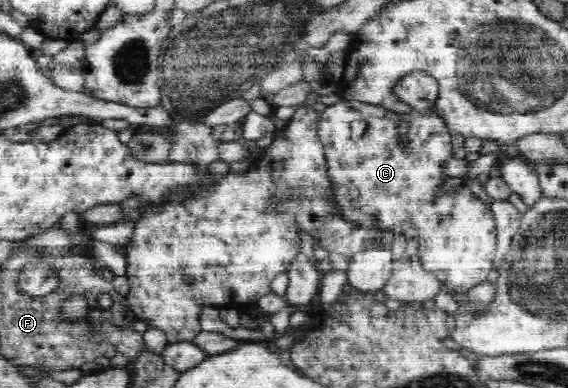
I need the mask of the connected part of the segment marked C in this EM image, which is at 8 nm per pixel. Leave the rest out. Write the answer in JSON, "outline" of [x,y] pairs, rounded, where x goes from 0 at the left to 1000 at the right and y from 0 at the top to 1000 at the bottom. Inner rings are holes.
{"outline":[[[725,186],[717,188],[708,198],[701,216],[694,224],[695,250],[702,253],[706,273],[717,278],[713,291],[697,291],[694,284],[678,281],[669,271],[651,271],[646,263],[602,258],[574,276],[574,281],[563,291],[560,348],[562,361],[570,374],[570,392],[574,397],[574,412],[577,425],[577,448],[581,451],[586,492],[590,495],[592,531],[595,531],[597,549],[618,575],[634,580],[637,588],[658,588],[669,590],[673,598],[687,595],[688,601],[711,601],[711,606],[736,606],[743,611],[739,616],[739,678],[743,688],[754,696],[755,706],[768,711],[768,719],[776,729],[785,729],[785,742],[792,740],[792,753],[810,755],[824,750],[827,740],[838,737],[842,729],[854,724],[859,714],[859,704],[868,693],[871,647],[875,642],[875,582],[871,580],[871,559],[863,549],[863,534],[849,523],[849,513],[831,503],[824,487],[810,487],[789,508],[771,508],[764,503],[764,492],[785,466],[782,461],[782,446],[778,446],[778,415],[792,410],[796,405],[796,361],[798,351],[789,338],[789,325],[782,317],[782,309],[766,291],[766,260],[773,242],[773,216],[768,204],[754,193],[750,186]],[[711,338],[715,358],[722,366],[722,381],[715,387],[704,387],[701,374],[701,358],[704,358],[704,340]]]}

